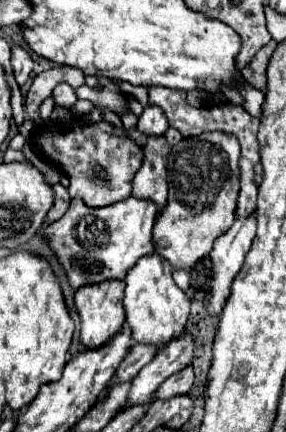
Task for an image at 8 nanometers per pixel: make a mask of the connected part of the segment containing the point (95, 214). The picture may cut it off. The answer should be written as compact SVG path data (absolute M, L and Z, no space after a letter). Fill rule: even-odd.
M147 198L123 200L109 208L89 208L81 200L71 200L69 210L61 220L49 224L47 238L51 248L57 252L71 286L77 290L83 284L95 284L109 278L123 280L127 270L135 266L141 256L155 252L151 226L155 224L157 204Z

